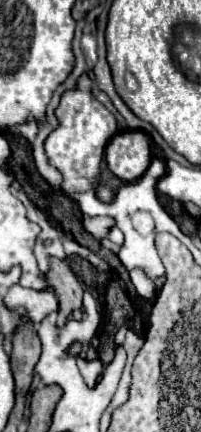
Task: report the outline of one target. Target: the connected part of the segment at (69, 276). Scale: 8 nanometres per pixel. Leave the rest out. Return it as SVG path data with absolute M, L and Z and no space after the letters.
M50 257L50 271L44 273L44 281L56 291L58 301L60 301L60 311L58 311L58 325L64 325L66 319L74 309L82 307L82 293L84 287L80 279L72 273L66 261Z

